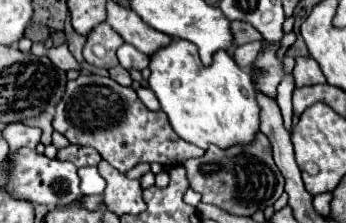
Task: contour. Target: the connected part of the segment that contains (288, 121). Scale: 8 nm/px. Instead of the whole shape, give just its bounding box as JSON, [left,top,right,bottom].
[277,75,295,133]

